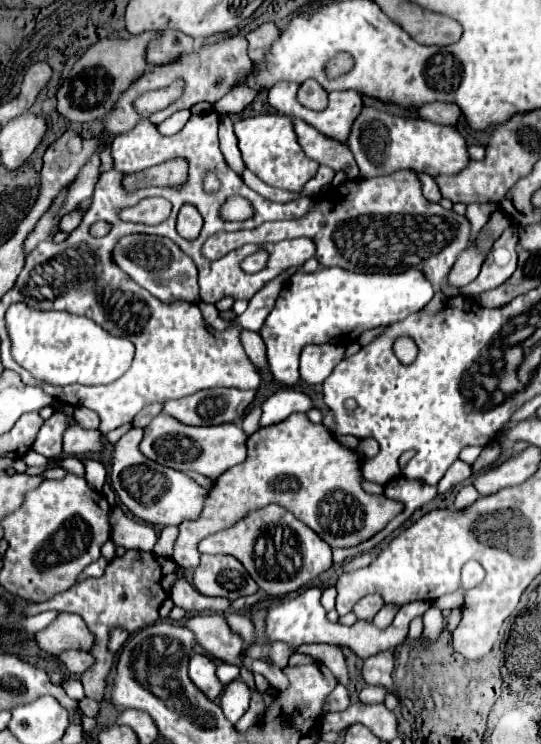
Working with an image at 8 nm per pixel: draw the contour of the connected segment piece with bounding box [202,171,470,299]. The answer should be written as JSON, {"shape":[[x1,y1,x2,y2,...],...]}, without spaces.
{"shape":[[396,171,392,175,386,177,374,177,374,179,348,179,338,187,338,199,336,193,330,199,316,199,316,205,312,205,308,209,306,215,292,220,266,221,258,229,250,229,250,231,220,231,216,235,212,235,210,239,206,239,206,243,202,245,202,255,210,261,224,257,226,253,242,247,244,243,256,243,262,245,264,239,267,243,276,243,288,237,308,237,312,239,318,247,316,247,316,257,320,261,324,261,324,267,344,267,348,271,406,271,410,267,420,269,426,279,442,289,446,299,452,299,456,295,460,295,460,289,448,285,448,273,452,269,452,265,456,263,456,259,460,257,460,253,468,247,470,243,470,221,464,215,458,215,454,211,444,209,440,203,430,203,422,197,420,191,420,181,416,179,416,175,412,171]]}

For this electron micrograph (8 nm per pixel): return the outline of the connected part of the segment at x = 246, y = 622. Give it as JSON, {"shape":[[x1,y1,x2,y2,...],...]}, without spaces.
{"shape":[[230,611,230,613,226,613,226,615,224,615,224,619,226,619,228,627,230,627,234,633,238,633,238,635,248,643,248,645,252,645,254,627,252,627,252,623,250,623,250,619,248,619,248,617,244,617,244,615,236,613,236,611]]}

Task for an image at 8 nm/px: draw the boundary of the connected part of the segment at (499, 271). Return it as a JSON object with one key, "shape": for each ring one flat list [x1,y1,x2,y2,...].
{"shape":[[510,226,500,235,500,239,494,243,492,251,488,253,486,261,482,263,480,275,461,289,464,290,464,294,476,297,482,291,496,289,498,285,502,285,516,271,518,260,517,243,517,228]]}

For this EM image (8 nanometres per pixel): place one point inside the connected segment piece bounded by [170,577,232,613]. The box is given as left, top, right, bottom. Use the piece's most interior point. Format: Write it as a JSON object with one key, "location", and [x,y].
{"location":[183,594]}

